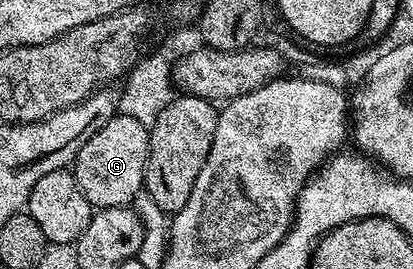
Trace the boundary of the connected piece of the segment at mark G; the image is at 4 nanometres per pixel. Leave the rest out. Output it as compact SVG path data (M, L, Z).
M123 113L114 115L100 133L92 133L72 164L80 193L88 197L91 208L131 206L144 191L149 152L150 127Z

